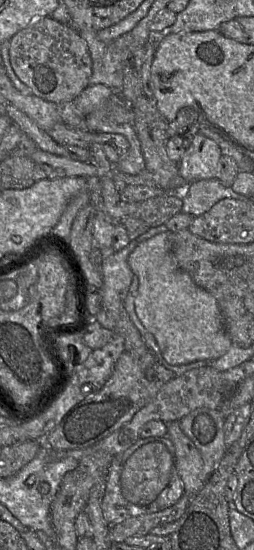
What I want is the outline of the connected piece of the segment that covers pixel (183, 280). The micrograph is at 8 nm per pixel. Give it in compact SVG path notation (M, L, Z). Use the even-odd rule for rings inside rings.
M163 232L140 243L128 257L128 264L139 280L134 301L136 314L154 336L169 364L218 359L232 345L221 310L213 295L195 284L191 276L178 266L171 249L173 233Z

